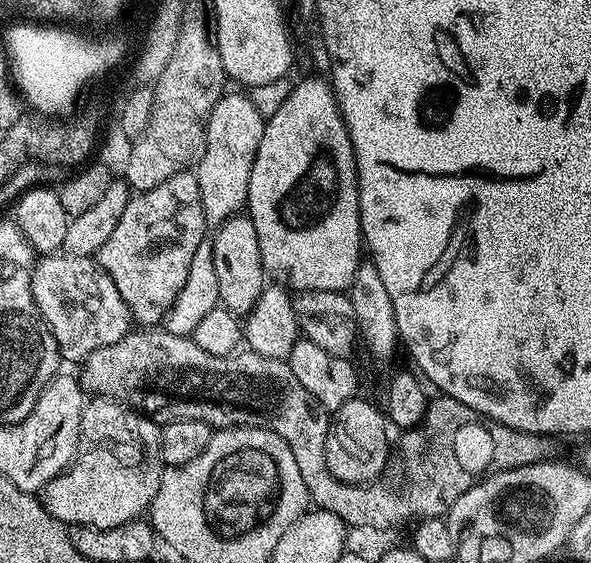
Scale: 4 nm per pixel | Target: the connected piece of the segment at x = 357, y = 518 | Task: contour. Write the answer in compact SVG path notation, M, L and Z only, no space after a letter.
M140 327L129 331L122 339L118 339L118 343L110 343L110 347L98 347L98 351L94 351L82 362L81 369L84 370L78 373L78 380L89 394L123 402L147 414L157 423L198 419L212 426L213 430L245 425L278 435L290 447L294 463L298 463L298 472L302 475L302 483L306 483L309 502L317 509L330 511L330 515L338 515L338 519L342 519L353 530L388 529L410 517L443 518L452 510L454 503L462 499L466 491L470 491L470 487L483 481L493 471L517 469L549 460L556 449L552 442L555 440L551 436L495 424L481 413L466 407L466 403L458 403L458 399L439 395L429 400L428 410L413 429L403 430L399 434L400 446L397 449L395 446L394 460L383 475L366 485L347 485L334 479L330 475L330 467L326 467L329 410L322 408L318 399L314 399L314 395L310 395L310 391L306 391L306 387L294 379L294 371L290 371L287 360L270 359L251 351L237 351L225 357L210 355L202 351L202 347L198 347L191 336L167 333L164 327Z

